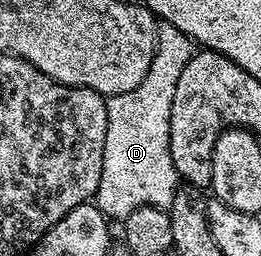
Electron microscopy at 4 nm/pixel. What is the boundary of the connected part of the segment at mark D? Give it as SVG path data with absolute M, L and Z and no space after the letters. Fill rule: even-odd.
M160 23L159 41L153 54L153 62L145 78L135 90L125 94L106 97L109 126L105 130L105 154L103 155L103 173L99 188L95 191L94 203L101 209L104 216L112 221L122 222L133 210L141 206L153 206L164 210L170 209L173 198L180 185L180 178L173 166L173 154L169 154L169 114L173 110L173 93L177 91L177 82L181 79L181 70L189 66L195 57L197 45L184 32L177 30L177 26Z

